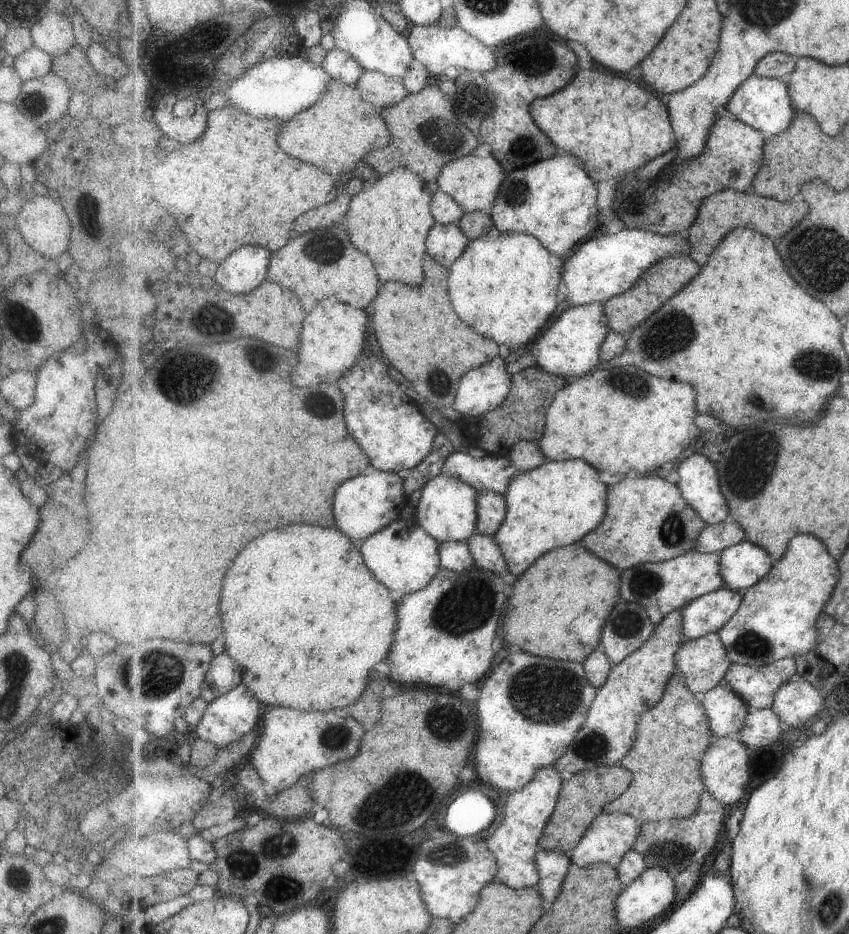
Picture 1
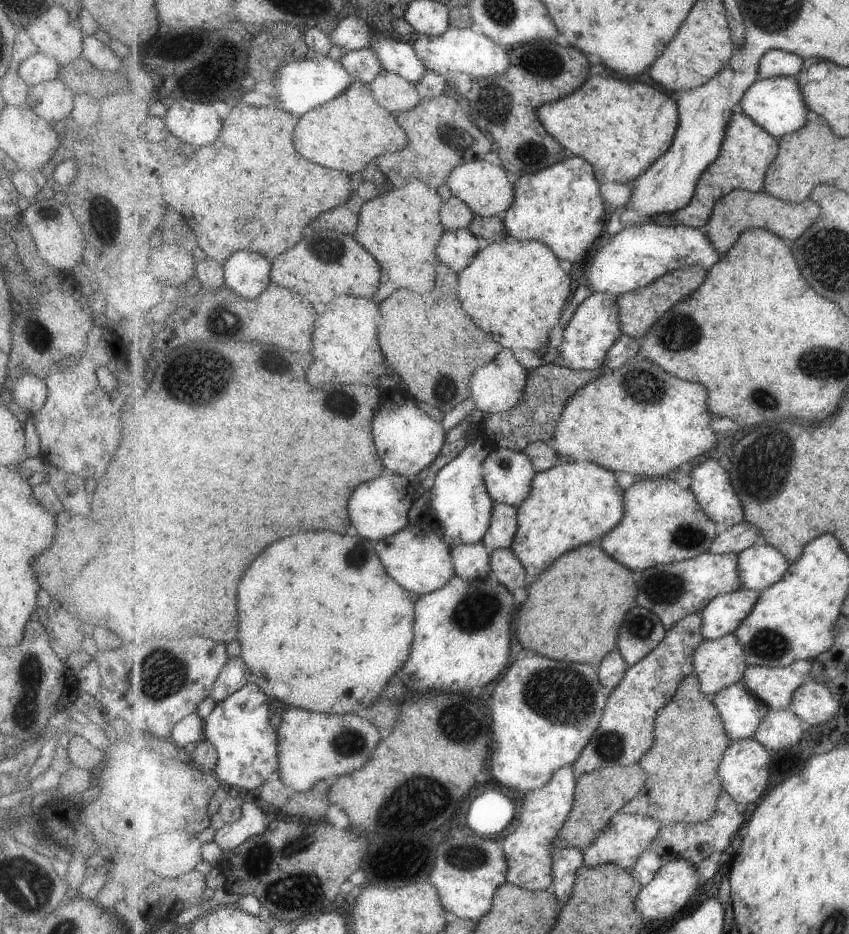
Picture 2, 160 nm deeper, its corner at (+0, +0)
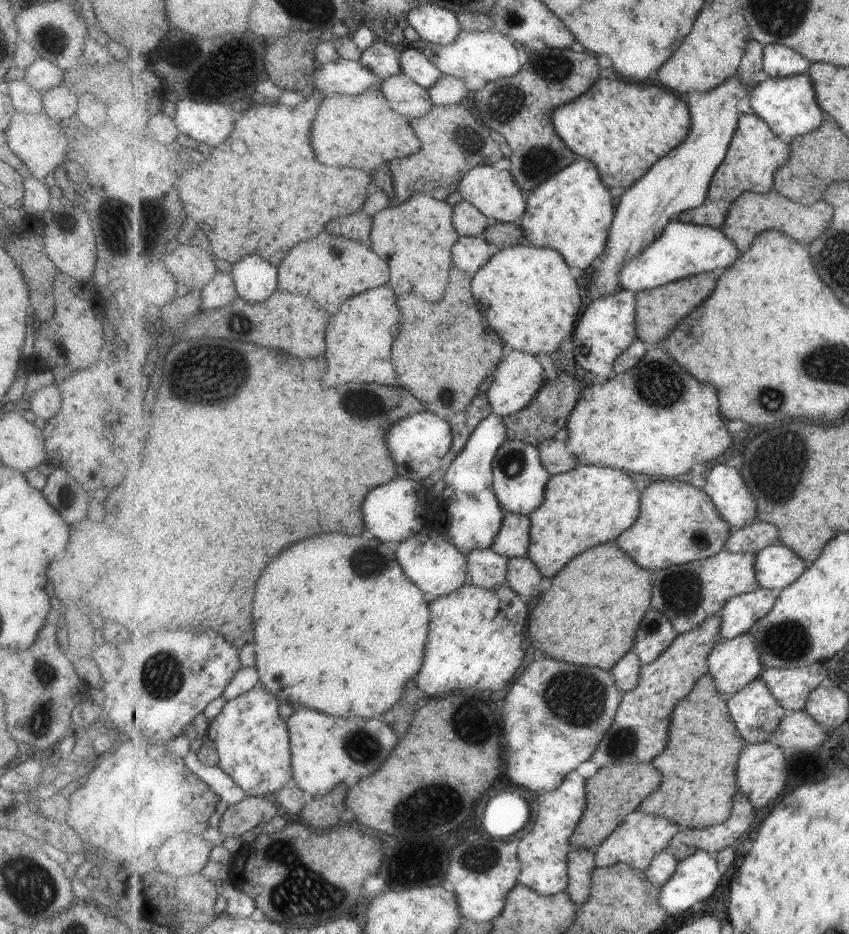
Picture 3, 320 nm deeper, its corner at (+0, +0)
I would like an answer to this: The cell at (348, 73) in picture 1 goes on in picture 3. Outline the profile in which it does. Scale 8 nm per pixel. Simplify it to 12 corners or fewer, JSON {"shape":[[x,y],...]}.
{"shape":[[375,42],[358,61],[385,81],[403,73],[400,48]]}

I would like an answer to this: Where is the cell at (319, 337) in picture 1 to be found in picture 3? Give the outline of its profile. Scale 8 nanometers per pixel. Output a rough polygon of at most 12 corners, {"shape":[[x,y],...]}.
{"shape":[[389,286],[347,300],[327,332],[327,388],[397,385],[403,316]]}

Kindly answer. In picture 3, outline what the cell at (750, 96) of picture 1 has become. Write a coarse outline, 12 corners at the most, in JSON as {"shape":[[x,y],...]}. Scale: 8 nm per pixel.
{"shape":[[809,73],[769,77],[751,108],[786,141],[826,116]]}

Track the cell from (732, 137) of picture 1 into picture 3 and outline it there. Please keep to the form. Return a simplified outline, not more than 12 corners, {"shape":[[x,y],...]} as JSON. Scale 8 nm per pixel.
{"shape":[[741,116],[707,201],[683,223],[721,229],[746,191],[771,193],[790,142]]}

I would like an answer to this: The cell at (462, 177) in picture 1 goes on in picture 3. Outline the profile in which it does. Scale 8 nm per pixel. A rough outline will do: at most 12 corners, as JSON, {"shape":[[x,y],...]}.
{"shape":[[475,166],[458,192],[495,222],[519,223],[527,193],[511,171]]}

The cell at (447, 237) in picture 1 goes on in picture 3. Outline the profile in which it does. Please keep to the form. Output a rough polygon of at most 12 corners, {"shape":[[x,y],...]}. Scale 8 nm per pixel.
{"shape":[[461,237],[452,260],[473,276],[497,247],[481,237]]}

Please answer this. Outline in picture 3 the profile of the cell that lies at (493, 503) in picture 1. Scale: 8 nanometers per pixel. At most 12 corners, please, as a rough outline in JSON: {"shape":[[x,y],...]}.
{"shape":[[506,512],[491,548],[508,559],[529,557],[529,515]]}

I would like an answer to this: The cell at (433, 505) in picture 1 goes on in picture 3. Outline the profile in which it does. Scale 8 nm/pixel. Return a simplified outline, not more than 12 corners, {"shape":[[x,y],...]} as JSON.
{"shape":[[491,413],[443,478],[446,537],[491,549],[506,512],[493,462],[507,440]]}

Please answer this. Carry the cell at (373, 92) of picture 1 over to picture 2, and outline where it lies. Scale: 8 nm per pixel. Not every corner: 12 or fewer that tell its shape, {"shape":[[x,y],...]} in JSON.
{"shape":[[384,70],[371,86],[394,114],[422,99],[416,83]]}

